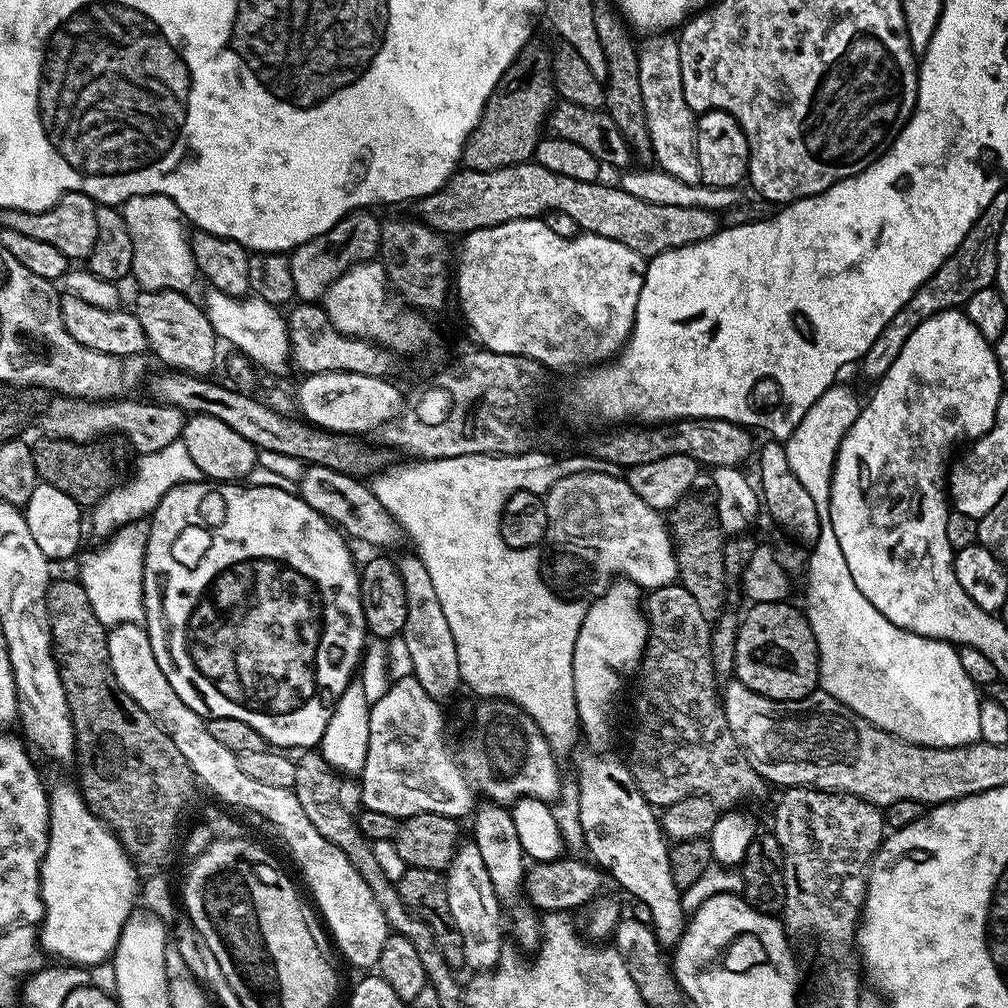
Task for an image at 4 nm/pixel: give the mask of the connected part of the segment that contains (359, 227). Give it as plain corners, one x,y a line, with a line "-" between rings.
372,210
348,212
341,220
334,222
330,230
292,249
290,270
294,270
294,290
301,301
319,301
344,271
350,270
358,263
373,259
379,253
382,220
374,213

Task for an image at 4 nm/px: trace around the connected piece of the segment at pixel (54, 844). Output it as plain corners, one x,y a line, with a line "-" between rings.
60,784
50,792
48,809
48,845
40,867
40,897
44,903
44,919
38,928
38,944
60,962
93,966
109,959
116,950
122,926
138,900
136,867
124,852
115,834
85,802
79,787

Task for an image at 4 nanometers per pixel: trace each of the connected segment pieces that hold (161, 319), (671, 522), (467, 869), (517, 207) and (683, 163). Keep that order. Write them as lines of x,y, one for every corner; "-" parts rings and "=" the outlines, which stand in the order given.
174,290
157,292
137,291
134,314
142,322
147,347
169,369
189,376
207,377
216,364
216,331
210,326
210,318
203,307
191,300
191,295
=
689,494
678,501
667,513
666,523
671,531
676,549
676,570
679,583
683,584
694,602
698,602
698,610
702,610
702,618
710,622
720,619
725,611
724,595
728,588
724,585
726,573
724,570
725,537
720,530
720,521
716,518
715,507
704,500
699,500
696,494
=
471,842
461,843
454,858
446,869
446,898
450,898
450,914
454,914
454,926
458,934
462,934
462,950
464,964
472,970
491,970
500,962
502,945
500,945
500,899
494,894
494,882
490,882
490,874
486,871
486,862
482,862
482,854
478,846
=
535,162
515,164
489,172
457,170
438,191
419,201
418,216
434,231
460,238
474,230
493,228
502,222
530,220
543,217
550,212
561,212
567,214
569,218
574,218
581,232
593,232
602,238
614,238
614,242
622,242
622,246
630,246
630,250
645,258
657,256
666,250
702,242
715,232
719,232
722,227
721,217
713,209
698,206
658,206
654,202
642,202
642,198
634,198
634,194
626,194
626,190
622,190
619,186
612,185
611,188
604,183
578,182
578,178
566,178
566,174
546,170
546,166
=
652,34
638,48
638,82
642,86
642,106
646,114
646,126
650,130
652,154
660,171
674,174
678,182
699,184
700,167
696,153
697,113
686,102
686,90
682,90
682,66
680,46
672,34

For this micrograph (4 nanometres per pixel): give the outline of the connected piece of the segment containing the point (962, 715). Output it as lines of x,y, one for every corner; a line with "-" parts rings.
837,382
825,390
822,398
818,398
818,402
814,402
814,406
810,406
810,410
806,410
802,422
798,422
794,434
790,434
790,438
784,444
786,458
790,458
790,468
794,472
794,477
798,478
799,482
802,482
802,486
806,488
807,493
810,494
811,498
814,498
815,509
818,510
818,518
821,522
821,533
818,536
818,540
816,544
811,546
808,552
810,553
808,560
806,556
806,568
808,564
808,608
806,607
806,615
808,617
808,625
811,626
812,633
816,639
816,649
820,659
819,687
838,702
845,704
850,710
854,710
854,714
866,718
866,722
886,730
891,736
897,736
899,740
907,743
921,744
927,748
957,748
963,744
977,743
980,740
978,710
982,703
982,692
978,685
972,681
970,674
966,674
966,670
962,670
962,662
960,661
957,645
950,644
947,640
935,640
934,638
926,638
922,634
914,634
905,628
894,626
894,622
890,622
882,614
878,614
878,610
874,610
874,606
866,598
866,594
862,594
862,590
858,590
858,586
854,586
854,578
850,578
850,566
846,566
846,558
842,558
842,546
838,546
838,537
834,535
832,523
830,522
830,486
832,485
832,475
836,465
836,451
842,442
842,438
850,430
850,426
854,426
861,407
862,400
859,400
843,382

